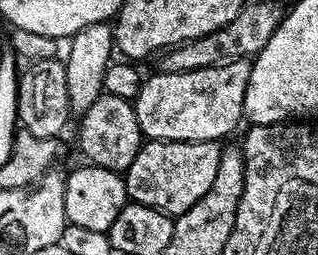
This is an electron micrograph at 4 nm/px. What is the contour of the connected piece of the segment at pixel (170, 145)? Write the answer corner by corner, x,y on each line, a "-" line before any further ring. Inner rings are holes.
151,139
143,142
132,165
124,173
126,194
133,202
155,207
166,215
183,215
208,189
216,177
216,165
220,165
223,144
218,141
166,141

